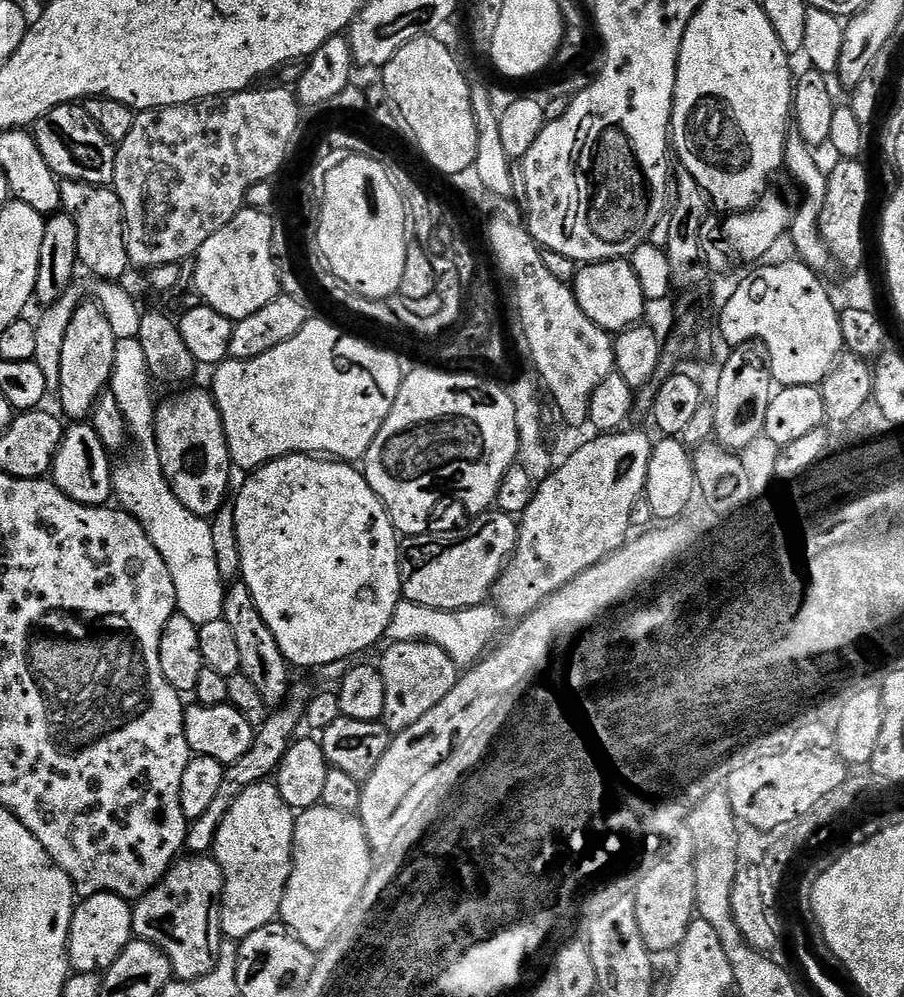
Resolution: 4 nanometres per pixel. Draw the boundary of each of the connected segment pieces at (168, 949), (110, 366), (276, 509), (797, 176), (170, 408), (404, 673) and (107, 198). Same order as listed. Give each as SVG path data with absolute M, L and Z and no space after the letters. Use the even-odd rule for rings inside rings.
M188 854L177 859L166 875L158 882L158 886L141 896L132 904L132 935L135 939L145 940L158 946L172 963L172 974L177 981L197 980L210 970L214 970L216 956L222 943L220 930L220 895L224 892L224 875L220 864L208 854Z
M81 303L77 307L75 314L70 318L66 342L62 342L59 411L72 422L84 422L91 417L96 400L111 385L114 370L116 335L114 330L110 330L110 318L106 318L99 303L91 303Z
M316 454L283 456L270 461L263 468L257 468L252 476L240 488L240 497L234 501L234 526L238 526L238 550L242 554L240 575L242 583L248 587L254 598L254 606L258 606L258 614L270 626L270 634L274 634L282 654L289 665L317 670L326 663L338 662L339 659L356 658L359 652L372 648L385 639L385 632L394 616L395 607L401 602L400 585L400 552L401 541L398 539L396 527L388 517L384 504L370 490L370 482L366 482L363 471L348 462L335 458L321 458Z
M795 126L789 127L786 150L784 151L784 165L793 180L800 188L800 200L798 206L795 205L792 215L792 223L789 225L788 236L795 250L798 252L797 257L801 263L807 265L817 272L823 272L829 265L832 264L832 259L829 254L829 248L821 238L820 218L823 206L825 206L826 190L828 189L828 178L825 169L821 169L813 154L812 148Z
M189 387L180 390L173 400L159 401L156 410L156 441L162 470L172 487L172 493L194 514L211 518L225 507L228 483L234 465L228 455L224 423L211 391Z
M400 641L389 643L384 657L378 660L382 682L386 686L386 706L382 722L388 731L395 734L414 726L429 710L434 710L458 679L458 667L450 654L428 641Z
M64 180L60 186L63 211L74 218L78 226L78 264L93 272L100 282L123 281L124 271L130 268L128 242L124 230L124 211L115 187L87 184L81 180Z

